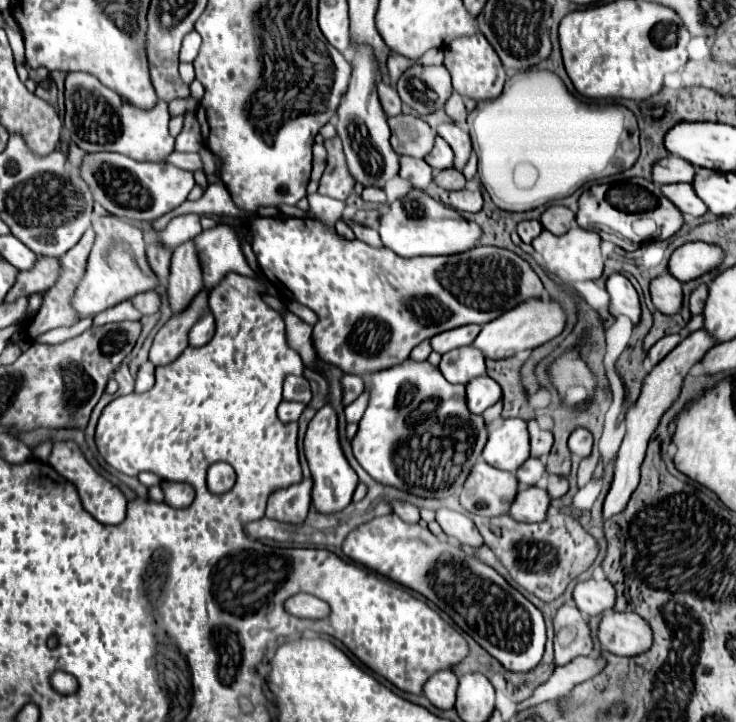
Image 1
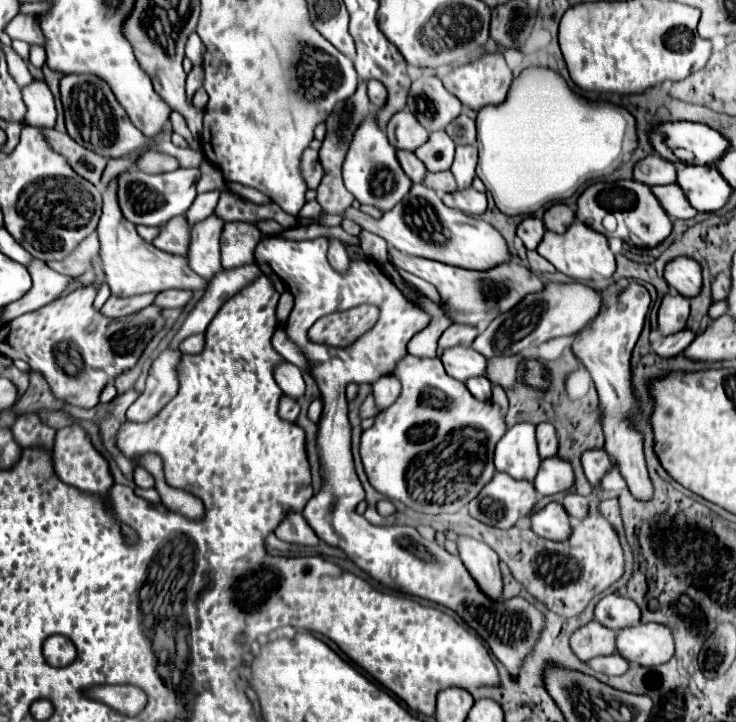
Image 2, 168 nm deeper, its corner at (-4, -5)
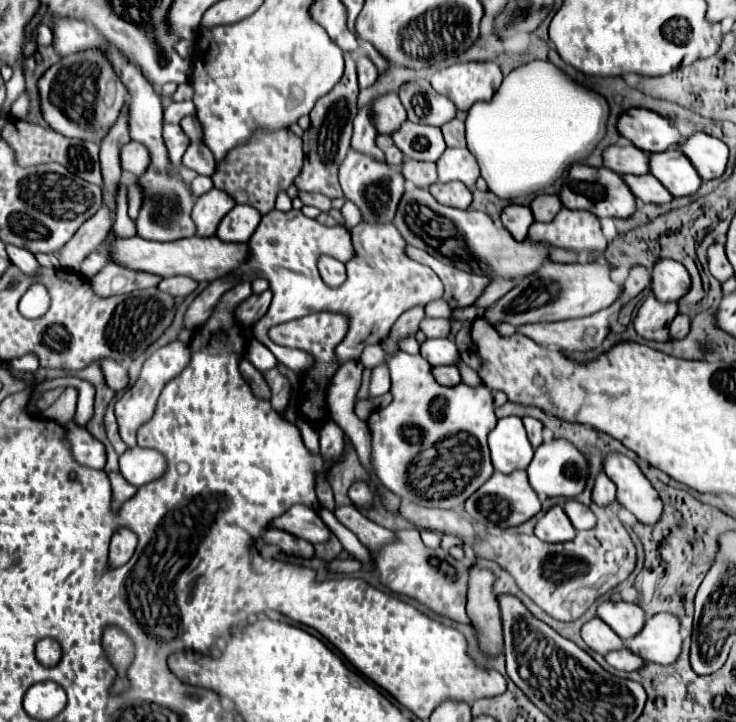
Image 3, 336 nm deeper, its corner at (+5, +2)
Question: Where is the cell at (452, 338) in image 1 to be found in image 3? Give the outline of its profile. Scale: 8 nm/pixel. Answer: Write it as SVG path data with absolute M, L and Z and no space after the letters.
M425 317L425 319L421 321L421 331L423 331L427 337L449 337L449 321Z

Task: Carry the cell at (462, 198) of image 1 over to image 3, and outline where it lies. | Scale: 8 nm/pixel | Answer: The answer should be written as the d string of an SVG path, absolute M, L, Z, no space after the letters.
M451 181L451 183L433 183L429 187L431 195L447 207L457 207L457 209L467 209L471 205L471 191L459 183L459 181Z

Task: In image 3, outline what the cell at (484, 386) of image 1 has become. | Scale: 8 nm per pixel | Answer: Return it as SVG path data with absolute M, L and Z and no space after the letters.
M449 365L449 367L433 367L433 377L435 377L437 383L447 385L447 387L453 387L453 385L461 383L459 371L453 365Z

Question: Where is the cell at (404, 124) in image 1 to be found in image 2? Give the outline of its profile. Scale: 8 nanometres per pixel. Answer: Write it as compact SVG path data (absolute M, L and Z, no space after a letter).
M396 112L386 126L386 134L396 150L408 150L408 152L420 148L430 136L430 132L422 128L422 124L410 112Z

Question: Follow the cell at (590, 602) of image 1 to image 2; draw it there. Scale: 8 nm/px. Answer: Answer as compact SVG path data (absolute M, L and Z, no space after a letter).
M608 594L596 604L594 618L610 630L620 630L620 628L640 622L640 608L630 598Z

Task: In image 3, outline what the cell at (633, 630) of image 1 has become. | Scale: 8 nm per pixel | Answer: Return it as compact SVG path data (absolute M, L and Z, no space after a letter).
M657 613L647 619L643 631L627 647L649 663L671 665L681 655L681 623L671 613Z

